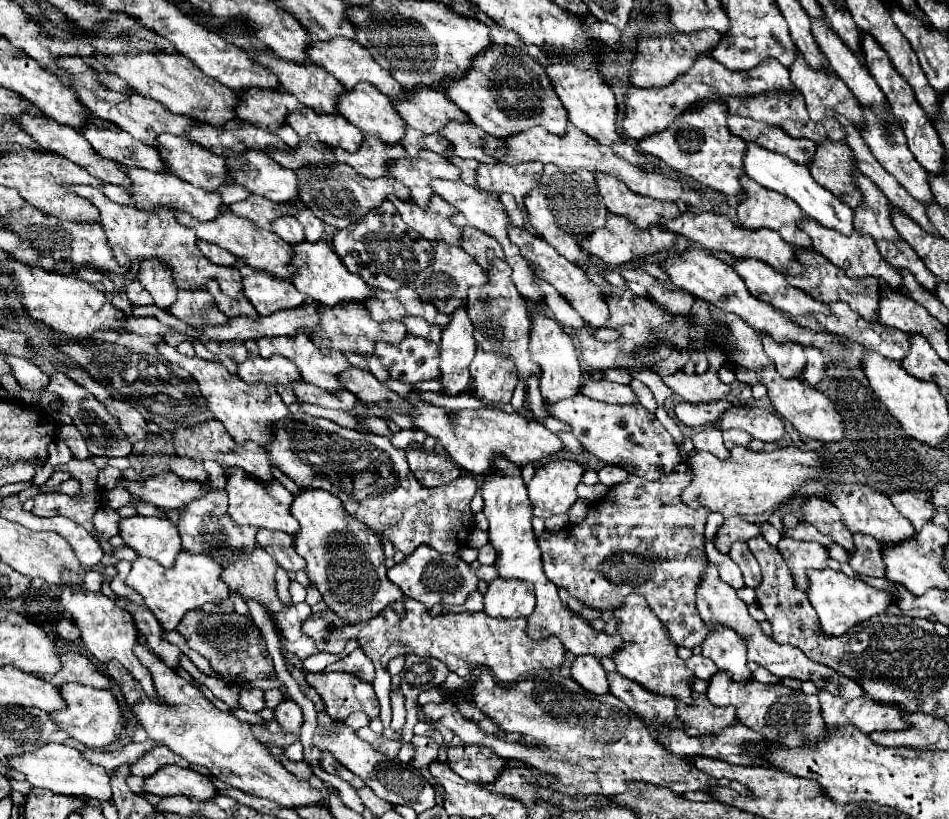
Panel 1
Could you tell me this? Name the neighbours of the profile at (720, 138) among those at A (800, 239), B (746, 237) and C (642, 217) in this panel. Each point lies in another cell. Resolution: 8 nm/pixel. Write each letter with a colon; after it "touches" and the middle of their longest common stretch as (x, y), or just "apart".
A: touches (740, 184)
B: apart
C: apart

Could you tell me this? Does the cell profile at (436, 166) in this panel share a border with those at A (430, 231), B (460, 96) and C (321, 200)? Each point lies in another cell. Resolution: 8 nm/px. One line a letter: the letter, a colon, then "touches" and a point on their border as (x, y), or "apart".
A: touches (421, 205)
B: apart
C: touches (402, 184)

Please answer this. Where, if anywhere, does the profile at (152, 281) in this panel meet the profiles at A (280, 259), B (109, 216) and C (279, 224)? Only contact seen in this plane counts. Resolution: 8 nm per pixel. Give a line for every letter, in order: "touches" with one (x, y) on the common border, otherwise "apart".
A: apart
B: touches (166, 267)
C: apart

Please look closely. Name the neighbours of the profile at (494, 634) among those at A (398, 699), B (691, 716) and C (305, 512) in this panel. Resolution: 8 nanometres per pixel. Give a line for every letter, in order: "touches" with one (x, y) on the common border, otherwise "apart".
A: touches (391, 708)
B: apart
C: touches (371, 617)

